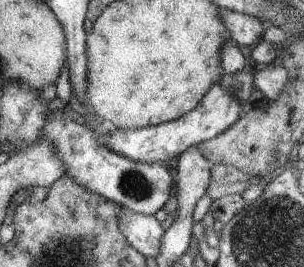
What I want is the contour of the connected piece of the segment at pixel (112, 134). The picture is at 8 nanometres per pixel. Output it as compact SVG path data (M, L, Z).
M215 82L208 88L199 105L177 120L144 128L121 129L108 126L106 134L94 133L95 138L115 154L121 154L135 162L164 164L175 156L180 156L185 150L225 132L239 120L244 110L246 110L244 102L229 94L229 91L219 82Z

